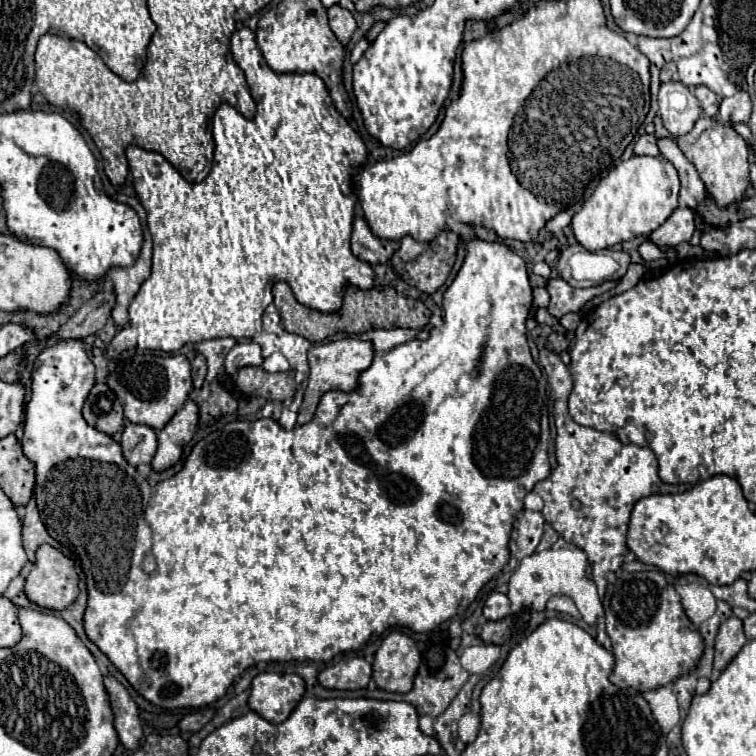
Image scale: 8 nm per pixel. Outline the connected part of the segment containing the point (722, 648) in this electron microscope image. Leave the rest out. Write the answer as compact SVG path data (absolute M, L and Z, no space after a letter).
M730 617L720 625L718 637L716 637L716 655L714 655L714 669L724 671L728 663L738 655L738 651L748 643L744 629L742 629L742 619Z

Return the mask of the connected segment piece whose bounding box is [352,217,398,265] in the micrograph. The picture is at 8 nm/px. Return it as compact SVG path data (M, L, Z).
M354 217L354 225L352 225L352 253L370 263L370 265L378 265L378 263L386 263L392 253L398 249L396 241L386 241L386 239L378 239L368 223L362 217Z

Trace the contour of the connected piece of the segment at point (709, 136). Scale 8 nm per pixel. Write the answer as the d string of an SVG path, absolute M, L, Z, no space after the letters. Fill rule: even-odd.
M702 115L696 123L694 129L682 137L676 139L678 147L682 153L688 157L688 161L696 167L706 193L714 199L718 207L728 207L736 201L744 199L744 193L750 185L748 179L748 145L746 141L734 131L732 125L722 123L716 117L706 117Z

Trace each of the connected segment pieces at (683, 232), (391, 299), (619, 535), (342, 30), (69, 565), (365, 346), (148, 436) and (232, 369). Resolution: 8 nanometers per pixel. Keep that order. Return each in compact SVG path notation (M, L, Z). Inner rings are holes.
M678 207L658 229L654 229L648 235L648 241L652 241L658 247L676 247L678 243L684 243L694 233L694 213L688 207Z
M278 281L272 287L274 295L274 305L280 313L282 327L288 333L296 333L306 337L312 343L324 341L332 337L334 333L366 333L370 329L394 329L394 327L408 327L408 329L424 329L430 319L430 309L422 301L412 301L412 299L398 299L396 291L392 287L374 287L370 291L362 291L356 287L348 287L344 295L344 305L336 313L320 313L310 307L300 305L288 283Z
M542 347L540 365L548 373L548 383L554 391L554 423L556 423L556 459L558 467L548 479L540 481L534 491L544 499L542 515L564 541L580 547L592 565L594 583L598 595L604 597L608 585L608 571L616 571L622 565L626 547L626 523L634 501L654 495L654 493L682 493L690 484L664 484L658 477L658 461L648 447L638 447L632 443L620 443L616 435L608 431L596 431L578 425L566 407L566 395L572 391L570 369L562 363L560 355Z
M336 7L328 11L328 19L330 19L330 29L334 31L334 35L346 45L349 43L352 33L356 31L356 19L352 17L352 13L344 7Z
M42 545L36 551L36 563L26 577L26 595L30 601L46 609L62 611L76 601L78 573L74 561L52 545Z
M344 337L332 343L320 343L320 345L312 345L308 349L308 363L310 363L310 377L308 377L308 387L304 393L304 401L302 407L298 411L298 425L304 425L312 419L316 405L320 401L320 397L326 391L352 391L358 383L356 377L370 367L374 359L374 349L370 341L360 341L360 339L352 339L352 337Z
M126 423L120 445L122 445L124 459L130 465L136 467L140 463L150 463L156 451L156 433L152 427Z
M246 341L246 343L236 343L226 359L224 359L224 369L228 375L236 375L238 369L248 367L248 365L262 365L262 353L260 347L254 341Z

